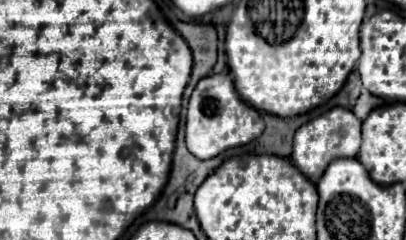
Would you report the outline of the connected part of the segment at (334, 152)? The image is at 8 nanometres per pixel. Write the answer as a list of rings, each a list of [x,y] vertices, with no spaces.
[[[334,107],[332,111],[329,110],[318,119],[304,123],[296,131],[294,151],[292,151],[290,159],[300,169],[302,175],[306,175],[312,183],[318,183],[318,179],[322,177],[322,173],[326,171],[330,161],[342,159],[342,157],[356,157],[362,141],[361,126],[362,121],[358,121],[352,111],[348,111],[344,107]]]

